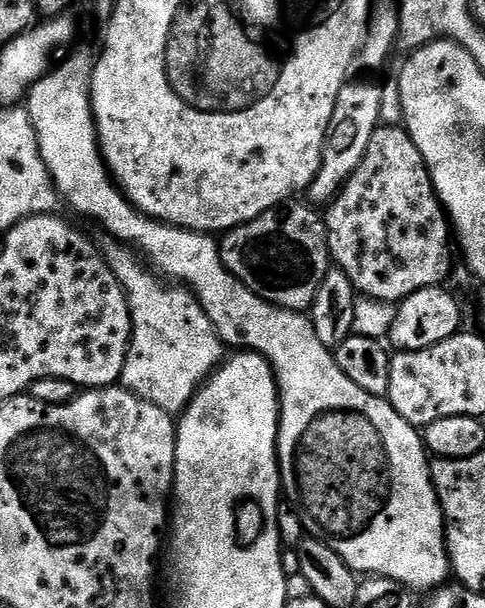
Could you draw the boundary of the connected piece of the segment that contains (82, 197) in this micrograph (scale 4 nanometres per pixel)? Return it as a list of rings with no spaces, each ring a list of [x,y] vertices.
[[[73,57],[70,61],[65,61],[57,70],[54,68],[37,80],[27,93],[27,112],[33,130],[39,143],[39,151],[43,163],[49,172],[49,178],[53,181],[57,189],[57,196],[62,202],[65,201],[77,213],[82,213],[85,217],[90,217],[93,221],[98,221],[107,232],[110,233],[114,242],[120,243],[134,251],[139,251],[140,256],[151,266],[152,272],[168,279],[173,283],[180,283],[188,287],[198,303],[203,307],[207,319],[215,327],[215,331],[220,335],[222,342],[226,346],[240,347],[242,350],[258,353],[263,360],[273,368],[273,380],[277,383],[277,395],[279,398],[279,416],[277,418],[277,465],[281,469],[281,487],[283,497],[286,502],[292,506],[302,521],[304,532],[310,537],[316,537],[318,541],[327,543],[331,551],[335,551],[347,563],[347,567],[352,569],[358,575],[372,575],[374,577],[386,577],[395,579],[406,589],[418,591],[417,589],[436,590],[438,587],[446,584],[450,580],[451,570],[449,567],[449,553],[445,550],[445,517],[441,513],[441,504],[437,502],[437,493],[433,490],[433,474],[431,472],[431,461],[427,456],[427,450],[422,434],[418,426],[407,423],[395,410],[391,408],[388,400],[375,395],[367,395],[335,363],[330,346],[319,343],[319,335],[315,335],[315,327],[312,320],[304,312],[296,309],[281,309],[278,305],[273,305],[269,301],[264,301],[255,291],[251,291],[227,267],[221,262],[221,251],[218,242],[207,233],[192,233],[190,229],[180,229],[177,225],[167,225],[163,221],[155,221],[152,217],[138,211],[130,201],[123,196],[120,189],[117,188],[114,180],[109,175],[109,169],[105,166],[105,160],[101,158],[101,148],[97,145],[96,126],[93,123],[92,106],[89,104],[89,74],[91,72],[90,62],[84,61],[81,57]]]

